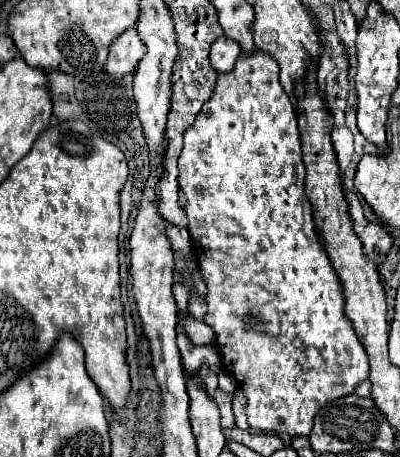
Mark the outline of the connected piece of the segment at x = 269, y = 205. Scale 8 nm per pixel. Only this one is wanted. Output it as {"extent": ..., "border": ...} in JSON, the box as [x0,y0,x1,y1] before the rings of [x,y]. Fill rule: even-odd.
{"extent":[179,51,369,437],"border":[[[255,51],[251,57],[239,57],[235,63],[233,73],[217,75],[217,85],[211,95],[211,99],[203,105],[199,111],[195,123],[185,131],[185,143],[183,151],[179,155],[179,185],[187,195],[187,229],[191,233],[193,241],[193,251],[197,257],[197,265],[201,269],[201,275],[207,283],[207,315],[205,323],[213,327],[217,347],[223,359],[223,369],[231,373],[239,385],[239,389],[247,395],[247,421],[253,429],[261,431],[277,431],[277,433],[287,433],[291,437],[295,435],[309,435],[313,427],[313,417],[315,413],[329,401],[339,399],[343,395],[353,393],[355,385],[359,381],[369,377],[369,359],[359,343],[351,321],[345,317],[345,301],[341,293],[341,283],[331,267],[331,261],[327,259],[327,253],[323,245],[317,239],[315,227],[313,227],[313,215],[311,215],[311,205],[305,195],[305,167],[301,159],[301,139],[299,139],[299,129],[297,129],[297,117],[293,111],[293,105],[283,91],[279,83],[279,63],[269,57],[265,51]]]}

